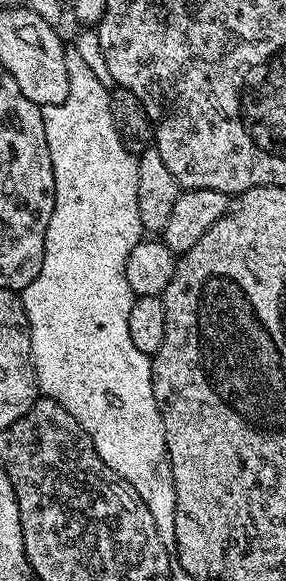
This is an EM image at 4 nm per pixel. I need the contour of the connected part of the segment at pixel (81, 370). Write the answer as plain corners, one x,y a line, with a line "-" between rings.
67,48
66,62
68,99
59,105
41,106
44,135
48,139
54,172
54,210
52,219
48,219
44,239
44,263
40,275
36,275
36,279
32,279
20,293
30,324
34,380
37,392
62,404
64,411
68,411
68,415
72,415
90,436
100,459
104,459
104,463
123,477
140,499
144,499
148,511
152,511
164,547
173,550
176,491
174,478
170,475
164,423
160,407
156,407
151,358
136,351
136,343
132,343
132,335
128,335
128,311
132,311
135,298
132,287
128,287
128,255
132,255
132,247
144,237
138,202
140,166
112,119
110,89
96,79
96,74
89,69
88,63
84,63
77,49

